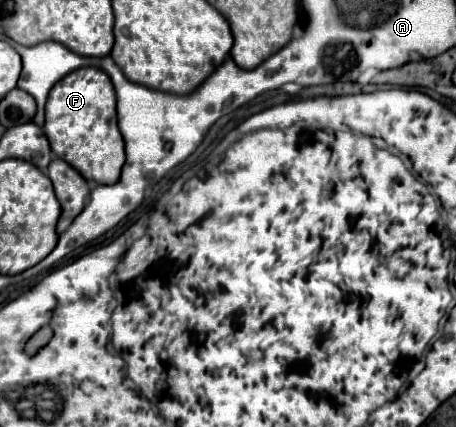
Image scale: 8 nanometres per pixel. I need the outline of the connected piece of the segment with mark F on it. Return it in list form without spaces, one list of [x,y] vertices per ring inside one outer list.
[[[94,67],[76,69],[58,81],[46,101],[44,133],[52,153],[74,167],[86,181],[112,185],[124,165],[124,139],[116,123],[116,95],[104,71]]]

